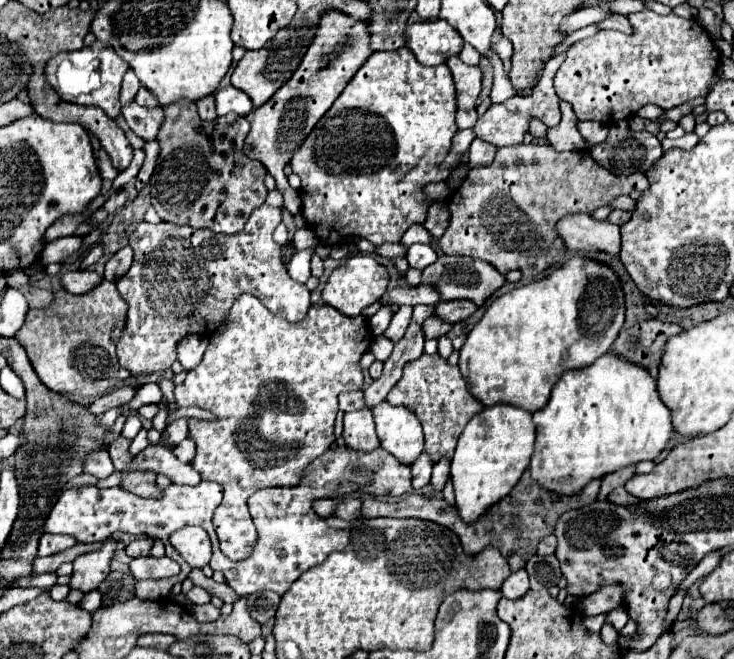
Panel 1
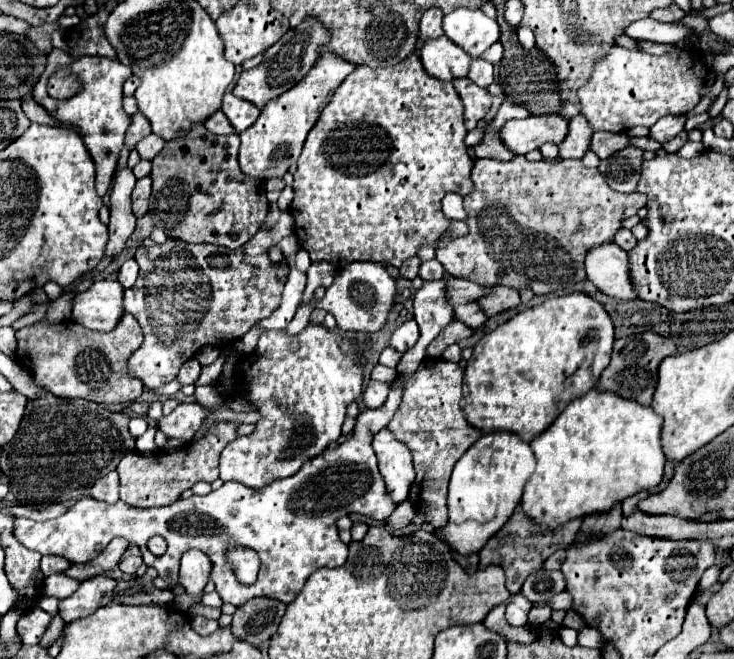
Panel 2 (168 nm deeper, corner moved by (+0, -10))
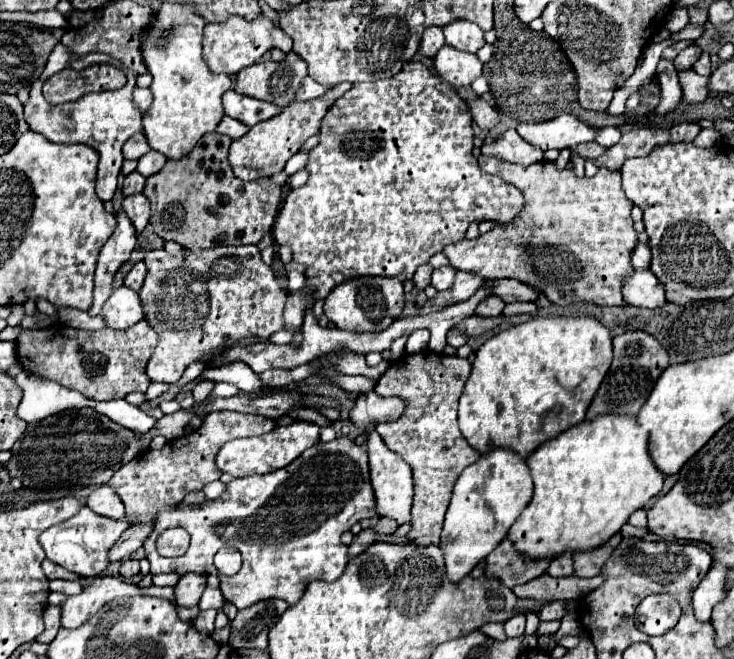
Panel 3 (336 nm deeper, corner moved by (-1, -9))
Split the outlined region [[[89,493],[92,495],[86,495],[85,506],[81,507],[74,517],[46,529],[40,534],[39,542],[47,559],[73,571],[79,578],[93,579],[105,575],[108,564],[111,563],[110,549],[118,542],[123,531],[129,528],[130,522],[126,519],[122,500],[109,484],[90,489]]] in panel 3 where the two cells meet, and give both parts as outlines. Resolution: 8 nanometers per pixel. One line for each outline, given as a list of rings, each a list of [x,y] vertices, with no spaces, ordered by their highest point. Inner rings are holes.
[[[109,484],[90,489],[89,493],[92,495],[86,495],[85,506],[88,506],[91,511],[101,517],[109,517],[115,520],[126,519],[124,504],[114,489],[109,487]]]
[[[83,506],[78,513],[67,521],[62,521],[46,529],[40,534],[40,546],[44,548],[47,559],[57,563],[68,571],[78,574],[79,578],[91,579],[103,576],[106,573],[109,561],[109,552],[118,542],[121,534],[129,528],[129,520],[115,520],[101,517],[91,511],[88,506]]]

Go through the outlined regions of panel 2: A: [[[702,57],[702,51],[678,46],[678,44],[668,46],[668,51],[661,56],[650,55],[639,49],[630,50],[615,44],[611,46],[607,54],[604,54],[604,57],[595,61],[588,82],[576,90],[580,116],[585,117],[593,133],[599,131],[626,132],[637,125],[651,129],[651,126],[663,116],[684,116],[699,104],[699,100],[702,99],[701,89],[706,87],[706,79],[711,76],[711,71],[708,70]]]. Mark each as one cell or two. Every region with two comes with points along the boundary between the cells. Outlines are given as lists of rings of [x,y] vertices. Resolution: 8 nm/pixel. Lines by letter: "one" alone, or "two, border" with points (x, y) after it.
A: one

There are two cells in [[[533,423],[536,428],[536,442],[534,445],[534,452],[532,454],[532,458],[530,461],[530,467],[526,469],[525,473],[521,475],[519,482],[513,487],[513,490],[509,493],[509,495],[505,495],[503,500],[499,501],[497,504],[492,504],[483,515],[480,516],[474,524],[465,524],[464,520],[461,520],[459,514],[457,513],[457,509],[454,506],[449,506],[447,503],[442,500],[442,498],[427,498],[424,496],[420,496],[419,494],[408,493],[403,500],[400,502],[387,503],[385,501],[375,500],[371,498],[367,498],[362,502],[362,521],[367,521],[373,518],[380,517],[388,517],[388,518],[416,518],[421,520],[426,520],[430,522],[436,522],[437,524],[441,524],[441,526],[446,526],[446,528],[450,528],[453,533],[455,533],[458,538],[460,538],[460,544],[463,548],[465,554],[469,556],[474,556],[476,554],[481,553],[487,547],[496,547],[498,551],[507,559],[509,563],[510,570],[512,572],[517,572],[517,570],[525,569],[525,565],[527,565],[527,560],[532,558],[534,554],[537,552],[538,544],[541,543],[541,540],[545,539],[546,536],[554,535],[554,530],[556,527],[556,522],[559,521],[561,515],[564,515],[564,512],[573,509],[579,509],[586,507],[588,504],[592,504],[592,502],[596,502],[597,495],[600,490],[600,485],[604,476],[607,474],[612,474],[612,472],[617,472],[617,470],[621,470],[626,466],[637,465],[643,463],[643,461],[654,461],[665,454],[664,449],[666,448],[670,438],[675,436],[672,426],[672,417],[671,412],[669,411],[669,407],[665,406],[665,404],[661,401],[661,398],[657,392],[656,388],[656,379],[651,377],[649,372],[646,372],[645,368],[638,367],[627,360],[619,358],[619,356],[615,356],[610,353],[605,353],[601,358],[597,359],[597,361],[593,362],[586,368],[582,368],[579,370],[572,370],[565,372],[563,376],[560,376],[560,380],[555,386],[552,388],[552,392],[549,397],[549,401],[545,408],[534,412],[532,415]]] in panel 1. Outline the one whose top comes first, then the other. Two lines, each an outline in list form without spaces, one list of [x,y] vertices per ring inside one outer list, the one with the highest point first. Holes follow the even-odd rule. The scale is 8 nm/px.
[[[605,353],[586,368],[565,372],[552,388],[545,408],[532,415],[536,442],[531,478],[557,495],[574,496],[586,484],[626,466],[654,461],[675,436],[669,407],[661,401],[656,379],[645,368]]]
[[[526,469],[521,475],[519,482],[513,487],[509,495],[505,495],[503,500],[497,504],[492,504],[474,524],[465,524],[461,520],[457,509],[449,506],[442,498],[427,498],[419,494],[408,493],[400,502],[387,503],[385,501],[367,498],[362,502],[362,521],[373,518],[416,518],[430,522],[436,522],[441,526],[450,528],[458,538],[465,554],[474,556],[481,553],[487,547],[496,547],[498,551],[507,559],[510,570],[525,569],[527,560],[532,558],[537,552],[538,544],[546,536],[554,535],[556,522],[559,521],[564,512],[573,509],[586,507],[592,502],[596,502],[600,490],[602,479],[595,479],[574,496],[557,495],[554,492],[545,491],[533,478],[530,470]]]

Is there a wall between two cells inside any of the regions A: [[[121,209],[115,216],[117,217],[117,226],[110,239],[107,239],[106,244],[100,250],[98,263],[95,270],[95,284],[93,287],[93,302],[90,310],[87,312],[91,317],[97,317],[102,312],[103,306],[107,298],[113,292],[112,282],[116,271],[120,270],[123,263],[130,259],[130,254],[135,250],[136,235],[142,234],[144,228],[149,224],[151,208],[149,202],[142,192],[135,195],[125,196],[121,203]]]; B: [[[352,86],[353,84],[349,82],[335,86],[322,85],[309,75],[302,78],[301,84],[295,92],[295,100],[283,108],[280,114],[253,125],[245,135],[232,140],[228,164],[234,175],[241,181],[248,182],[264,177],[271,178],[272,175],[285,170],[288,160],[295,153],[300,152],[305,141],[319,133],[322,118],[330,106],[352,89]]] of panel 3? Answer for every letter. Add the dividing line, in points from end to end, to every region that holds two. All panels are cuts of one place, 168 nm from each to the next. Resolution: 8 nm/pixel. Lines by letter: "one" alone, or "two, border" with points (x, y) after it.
A: two, border (120, 210), (127, 217), (136, 234)
B: two, border (332, 88), (315, 98), (295, 100)

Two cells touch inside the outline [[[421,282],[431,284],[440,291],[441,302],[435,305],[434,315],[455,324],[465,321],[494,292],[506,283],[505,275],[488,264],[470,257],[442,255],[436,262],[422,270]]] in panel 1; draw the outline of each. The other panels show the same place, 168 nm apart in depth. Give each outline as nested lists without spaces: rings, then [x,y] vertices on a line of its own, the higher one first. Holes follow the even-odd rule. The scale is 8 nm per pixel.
[[[442,255],[436,262],[422,270],[421,282],[434,285],[440,291],[442,301],[466,299],[479,307],[506,283],[506,279],[505,275],[500,274],[488,262],[467,256]]]
[[[455,299],[441,301],[440,304],[435,305],[434,315],[442,320],[449,321],[451,324],[455,324],[465,321],[477,309],[477,305],[471,300]]]

